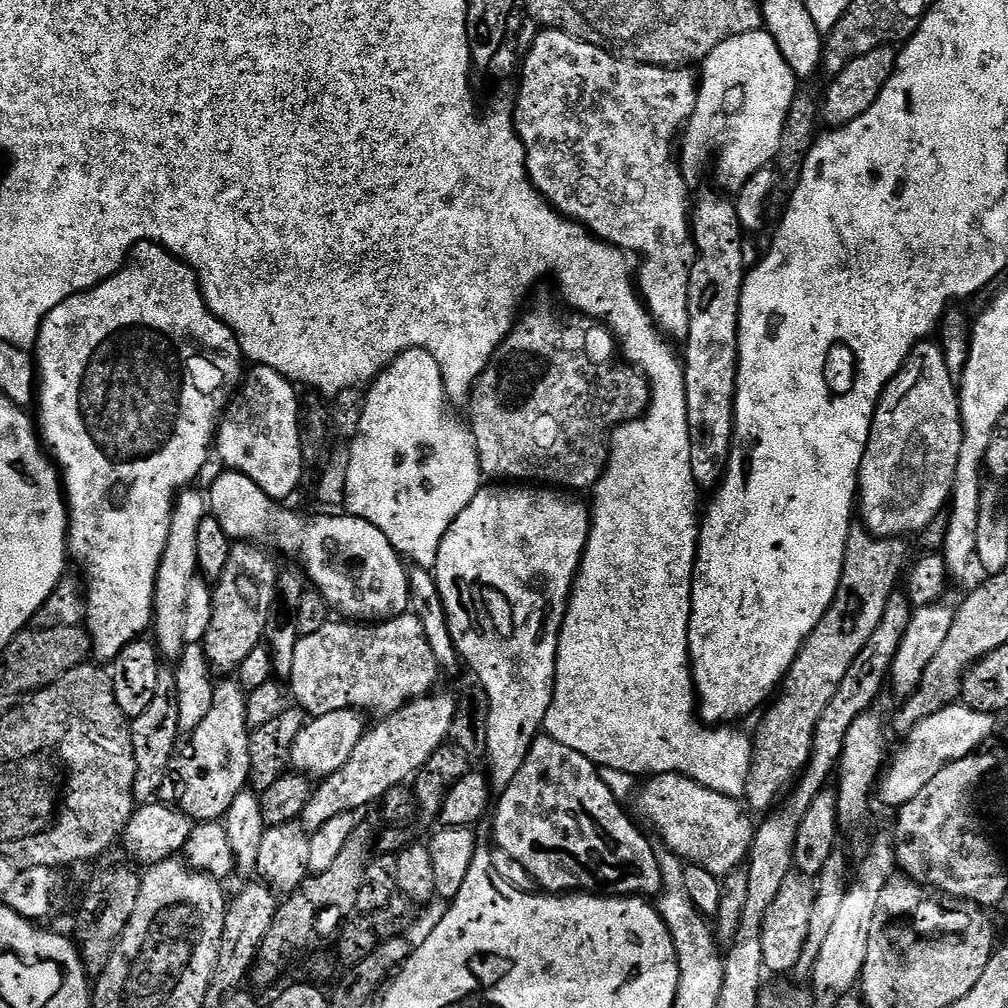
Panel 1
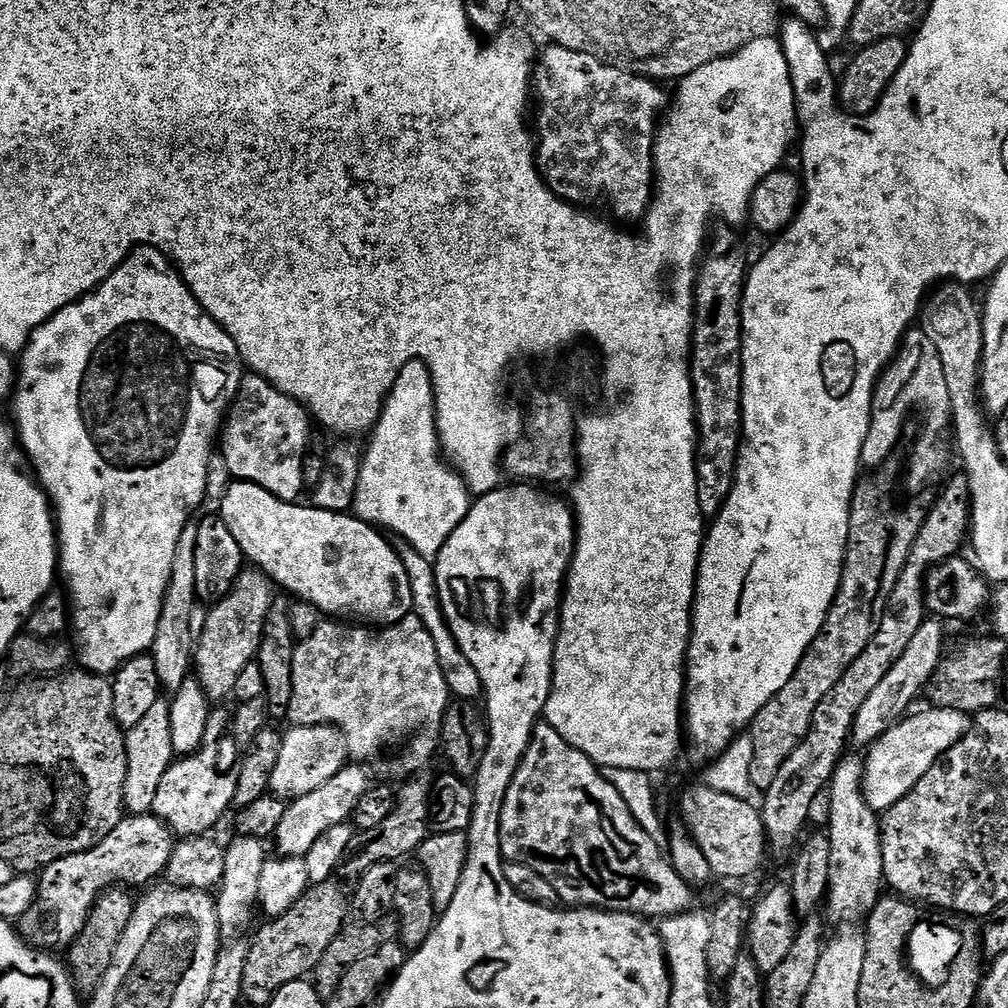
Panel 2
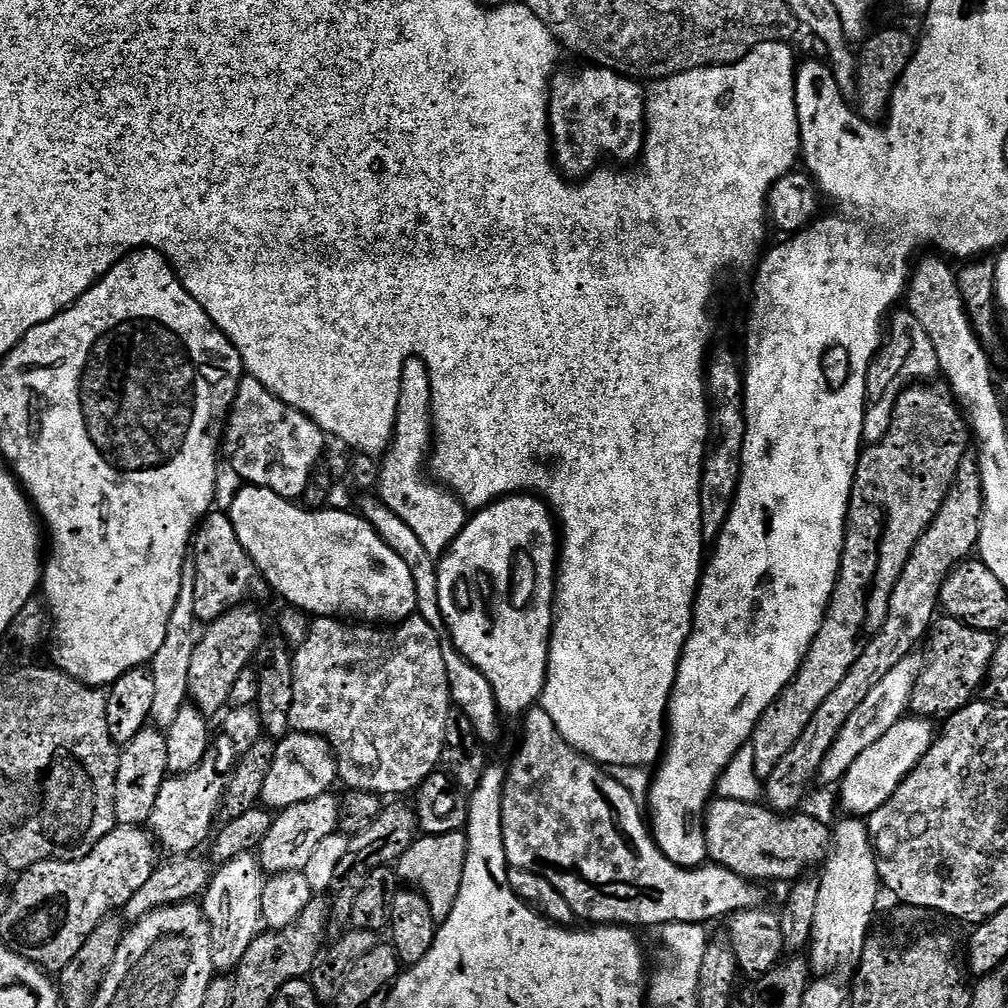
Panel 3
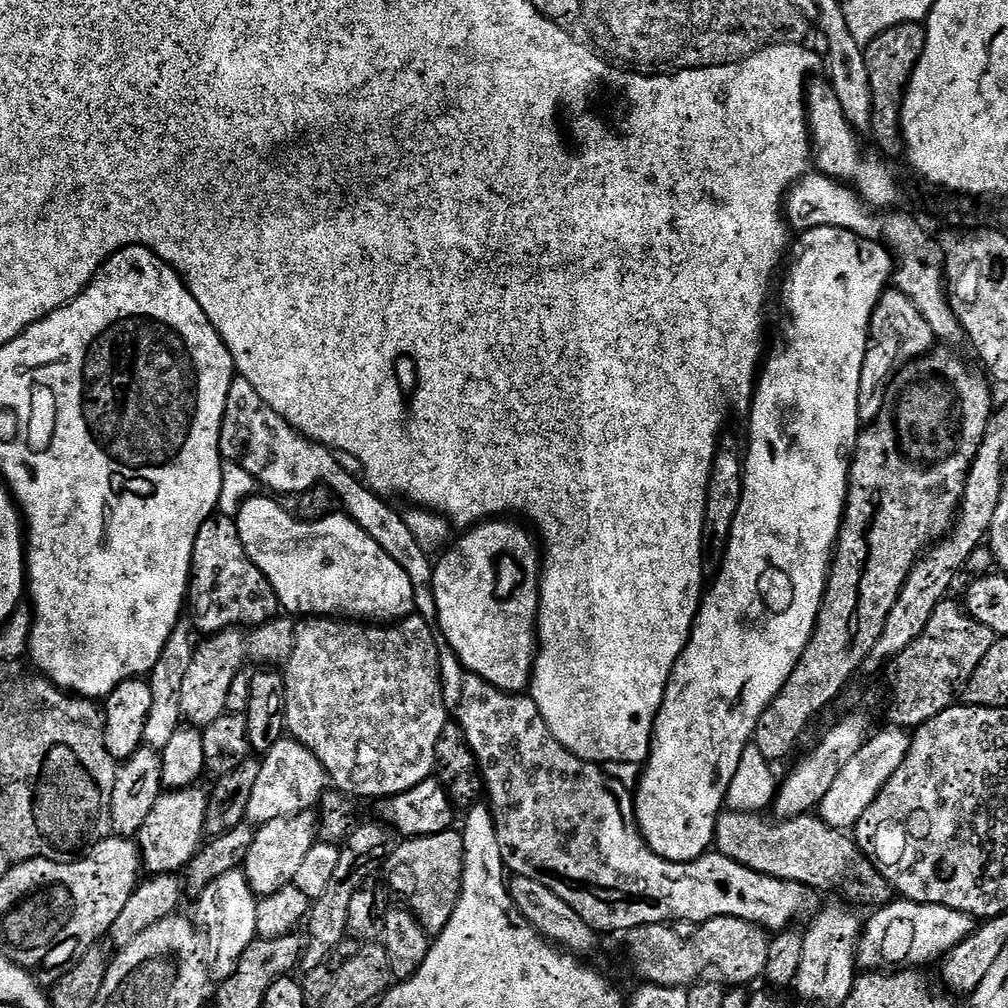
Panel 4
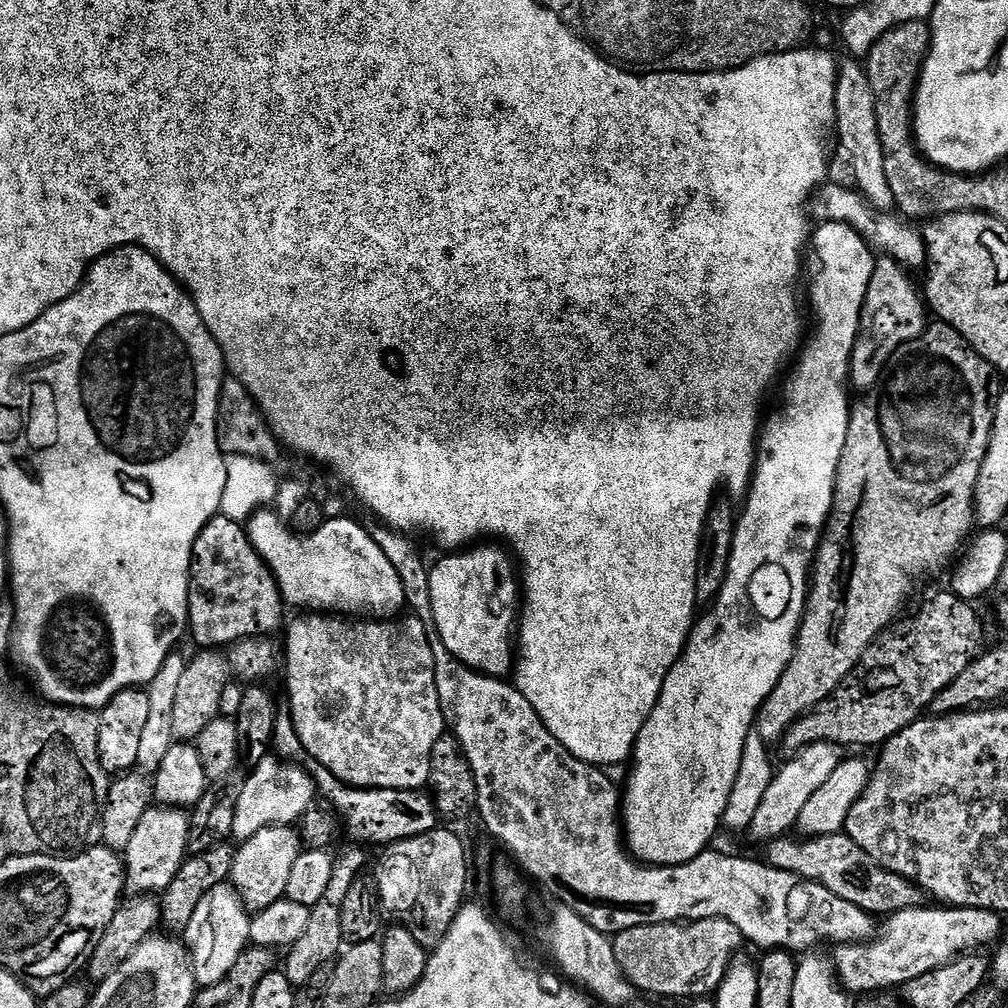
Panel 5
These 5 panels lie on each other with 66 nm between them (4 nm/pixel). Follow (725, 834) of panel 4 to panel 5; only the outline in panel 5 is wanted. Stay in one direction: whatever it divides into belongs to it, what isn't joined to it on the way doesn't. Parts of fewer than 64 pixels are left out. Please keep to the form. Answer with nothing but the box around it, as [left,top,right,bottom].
[766,834,926,918]

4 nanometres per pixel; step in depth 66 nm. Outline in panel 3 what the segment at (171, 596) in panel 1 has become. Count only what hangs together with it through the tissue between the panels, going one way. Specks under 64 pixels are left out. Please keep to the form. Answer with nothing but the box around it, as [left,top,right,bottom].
[150,563,198,730]

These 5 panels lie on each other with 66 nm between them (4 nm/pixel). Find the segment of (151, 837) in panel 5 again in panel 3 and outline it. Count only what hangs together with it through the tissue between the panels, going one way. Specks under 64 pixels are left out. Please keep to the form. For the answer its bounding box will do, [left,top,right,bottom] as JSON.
[147,762,225,857]

